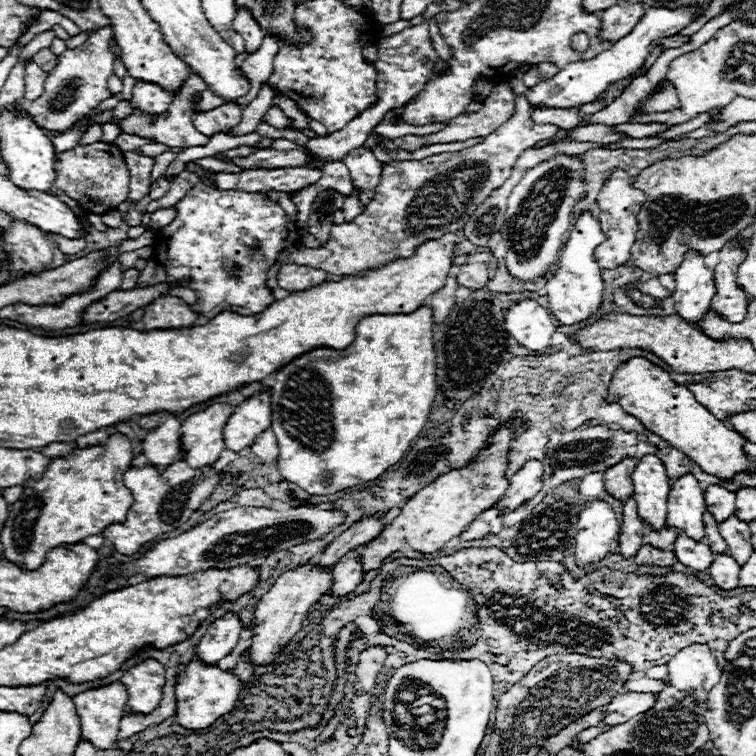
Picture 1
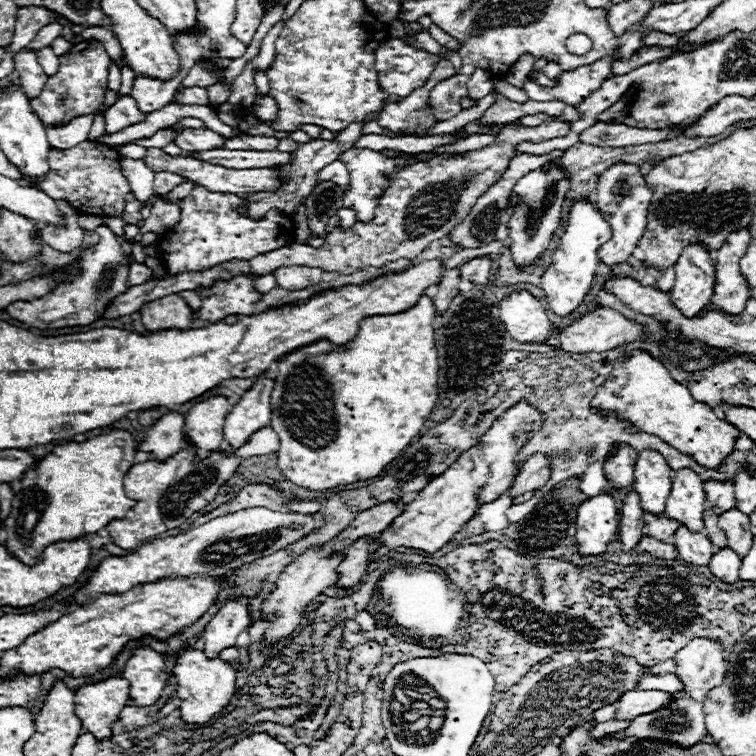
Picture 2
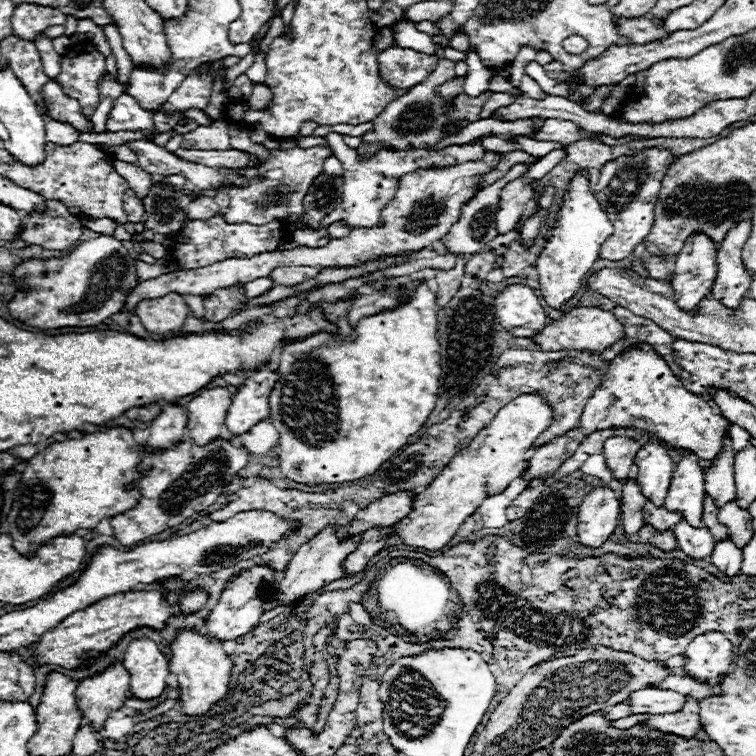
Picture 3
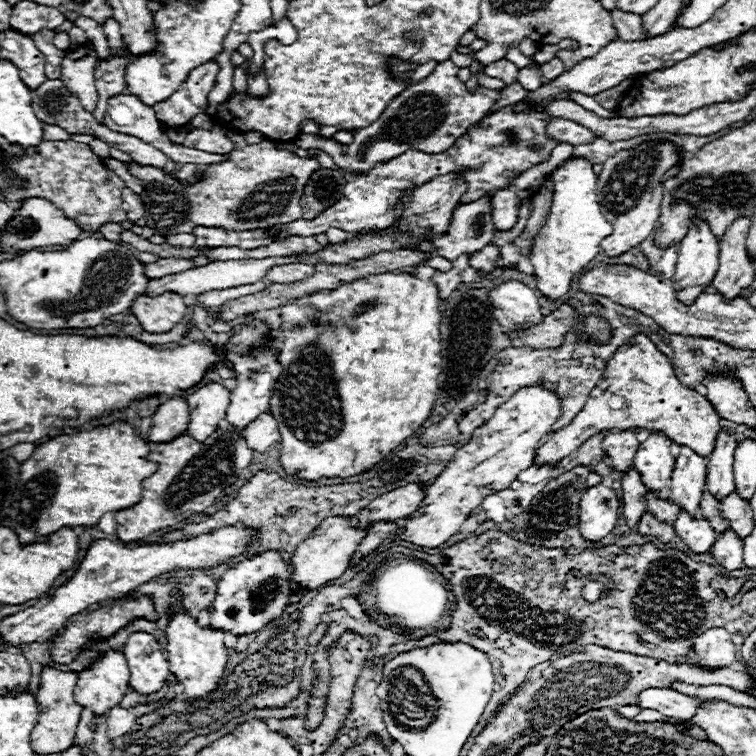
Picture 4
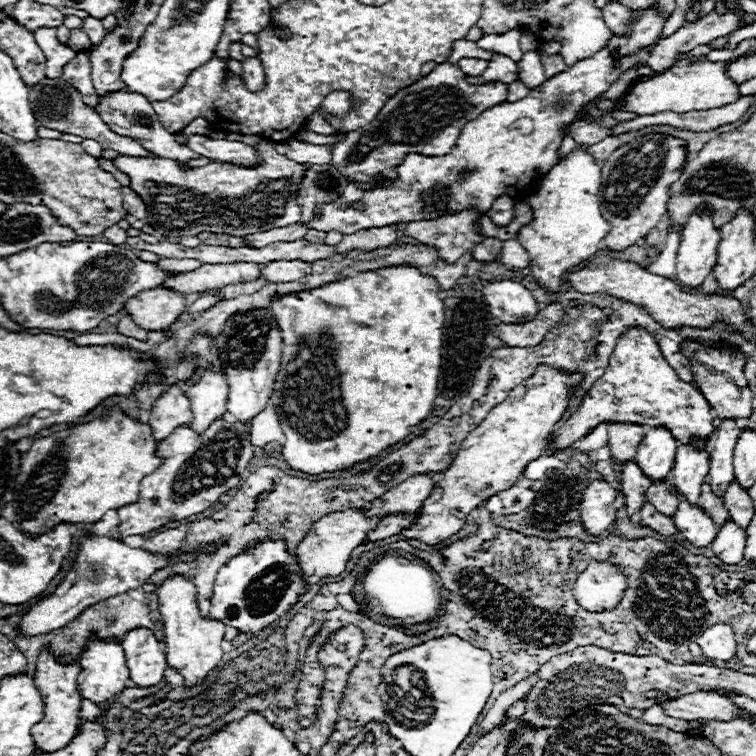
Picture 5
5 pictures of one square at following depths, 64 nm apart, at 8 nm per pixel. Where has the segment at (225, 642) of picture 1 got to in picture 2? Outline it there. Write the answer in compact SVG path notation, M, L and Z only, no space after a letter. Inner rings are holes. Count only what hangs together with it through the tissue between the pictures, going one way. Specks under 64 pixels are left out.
M228 600L226 606L218 610L218 614L210 620L206 626L200 644L206 656L214 658L220 656L222 650L236 646L236 636L250 626L250 614L248 614L248 600Z

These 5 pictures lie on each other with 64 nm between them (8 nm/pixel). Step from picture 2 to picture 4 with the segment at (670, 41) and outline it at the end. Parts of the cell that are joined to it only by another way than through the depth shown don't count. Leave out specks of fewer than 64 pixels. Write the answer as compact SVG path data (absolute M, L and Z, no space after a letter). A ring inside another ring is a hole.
M612 10L612 22L614 22L614 28L616 28L620 40L630 40L630 42L646 40L646 32L642 28L640 16L622 12L622 10Z

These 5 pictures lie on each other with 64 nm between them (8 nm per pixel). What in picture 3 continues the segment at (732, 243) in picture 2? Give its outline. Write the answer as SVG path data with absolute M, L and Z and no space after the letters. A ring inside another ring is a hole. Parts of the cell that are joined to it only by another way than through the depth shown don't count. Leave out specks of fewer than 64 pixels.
M750 222L736 224L716 248L718 274L712 286L712 298L726 308L738 308L750 288L750 274L742 266L742 248L750 236Z

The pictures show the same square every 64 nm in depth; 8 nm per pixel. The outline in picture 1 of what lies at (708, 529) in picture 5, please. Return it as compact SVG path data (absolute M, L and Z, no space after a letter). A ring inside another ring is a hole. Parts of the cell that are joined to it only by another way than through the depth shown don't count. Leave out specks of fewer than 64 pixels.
M680 534L674 542L674 554L680 564L684 564L690 572L706 572L714 562L714 554L708 544L694 542L686 534Z

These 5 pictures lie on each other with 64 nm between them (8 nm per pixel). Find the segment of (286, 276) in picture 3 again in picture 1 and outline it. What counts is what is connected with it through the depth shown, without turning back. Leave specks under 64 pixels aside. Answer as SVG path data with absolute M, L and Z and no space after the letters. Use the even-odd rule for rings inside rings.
M284 264L278 272L278 286L290 292L296 290L308 290L314 286L320 286L326 280L324 270L316 270L310 266L298 266L298 264Z

